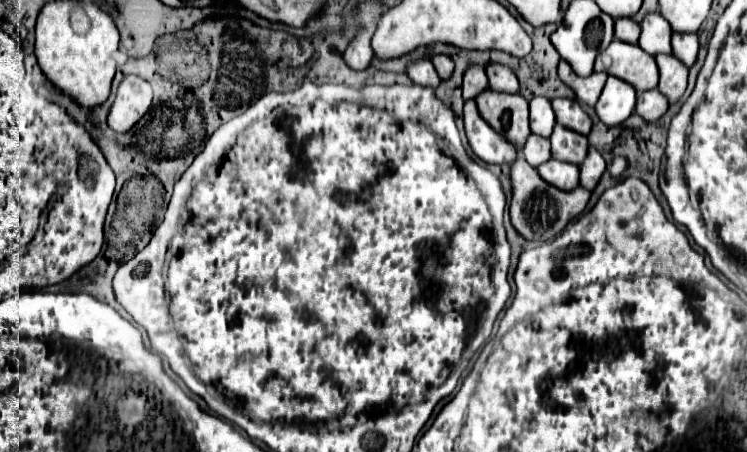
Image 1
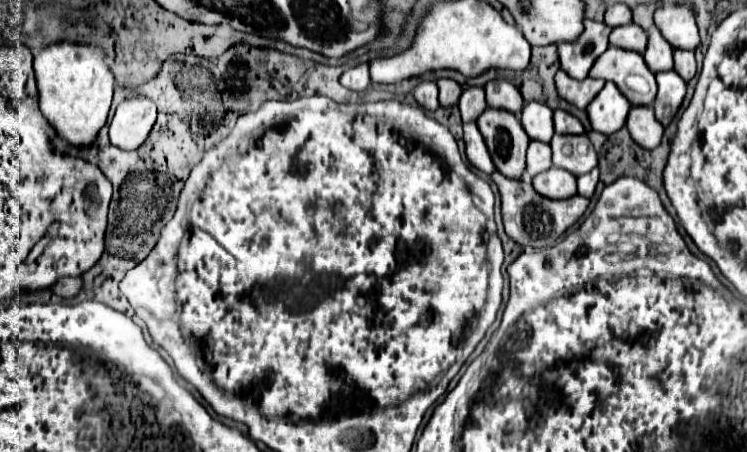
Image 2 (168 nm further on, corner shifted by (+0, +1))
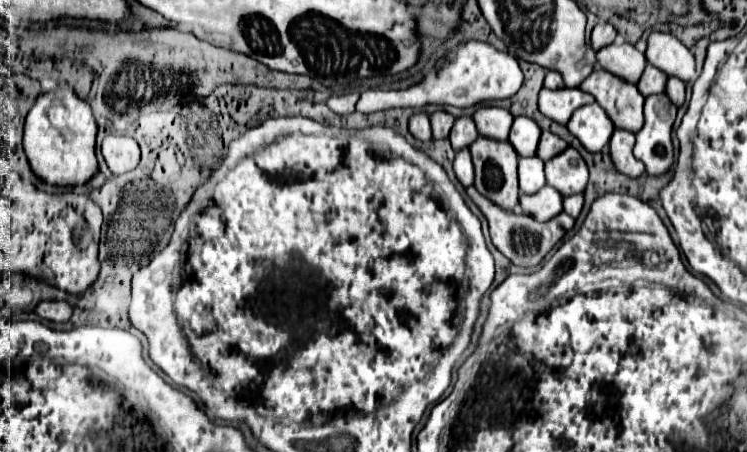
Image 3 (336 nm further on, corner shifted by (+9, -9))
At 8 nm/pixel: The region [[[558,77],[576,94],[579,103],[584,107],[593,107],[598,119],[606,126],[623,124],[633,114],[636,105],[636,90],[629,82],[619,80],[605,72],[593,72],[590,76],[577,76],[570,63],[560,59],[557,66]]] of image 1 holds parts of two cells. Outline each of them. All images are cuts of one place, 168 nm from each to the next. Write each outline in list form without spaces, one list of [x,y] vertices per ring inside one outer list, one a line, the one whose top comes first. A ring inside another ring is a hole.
[[[560,59],[557,66],[558,77],[576,94],[579,103],[584,107],[593,107],[598,102],[609,74],[593,72],[590,76],[577,76],[570,63]]]
[[[608,75],[598,102],[593,106],[596,116],[606,126],[623,124],[633,114],[636,105],[636,90],[629,82]]]

